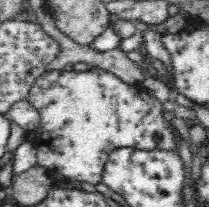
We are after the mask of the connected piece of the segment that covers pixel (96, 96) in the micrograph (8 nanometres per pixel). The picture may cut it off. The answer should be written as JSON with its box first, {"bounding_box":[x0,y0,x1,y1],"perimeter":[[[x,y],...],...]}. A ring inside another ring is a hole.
{"bounding_box":[28,67,177,187],"perimeter":[[[97,67],[85,71],[52,70],[41,74],[31,86],[28,102],[40,115],[39,134],[33,139],[37,147],[37,161],[41,167],[54,169],[67,179],[89,182],[101,187],[102,173],[109,153],[114,149],[137,148],[177,150],[176,135],[163,115],[161,102],[145,91],[138,91],[115,74]]]}

